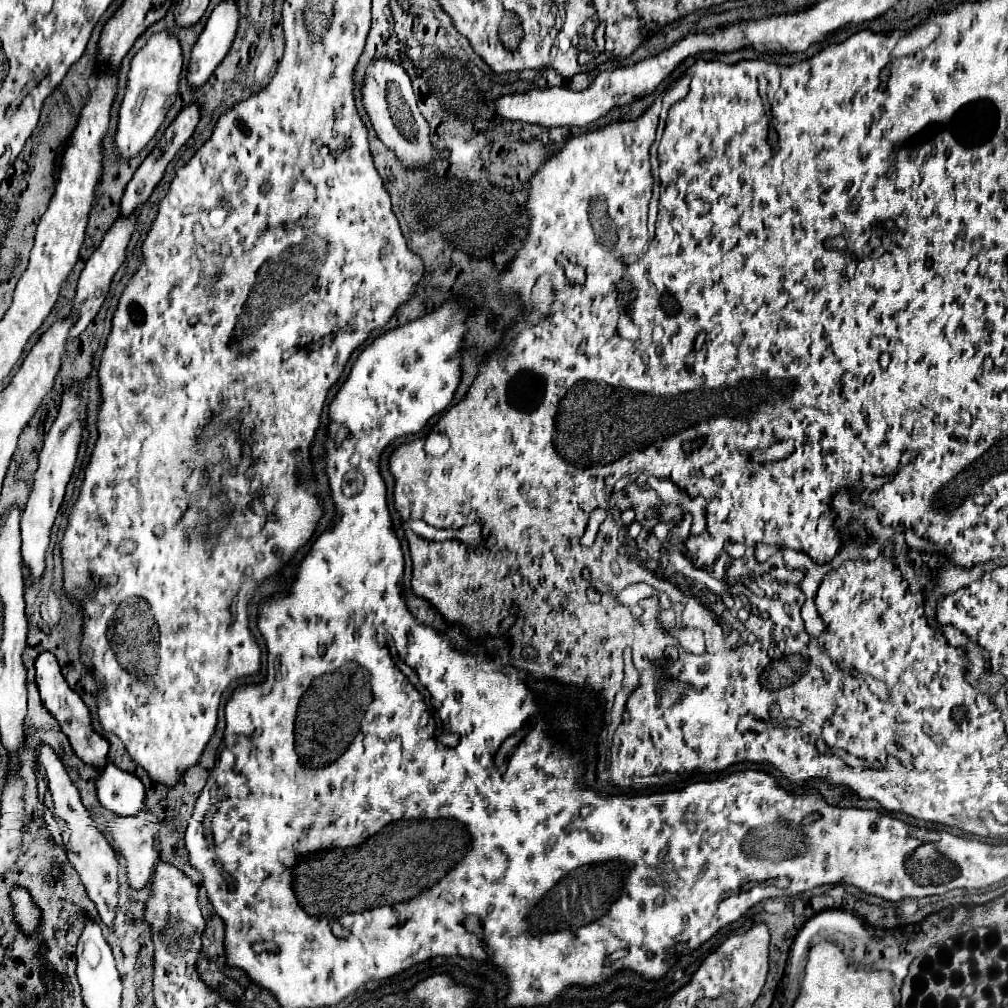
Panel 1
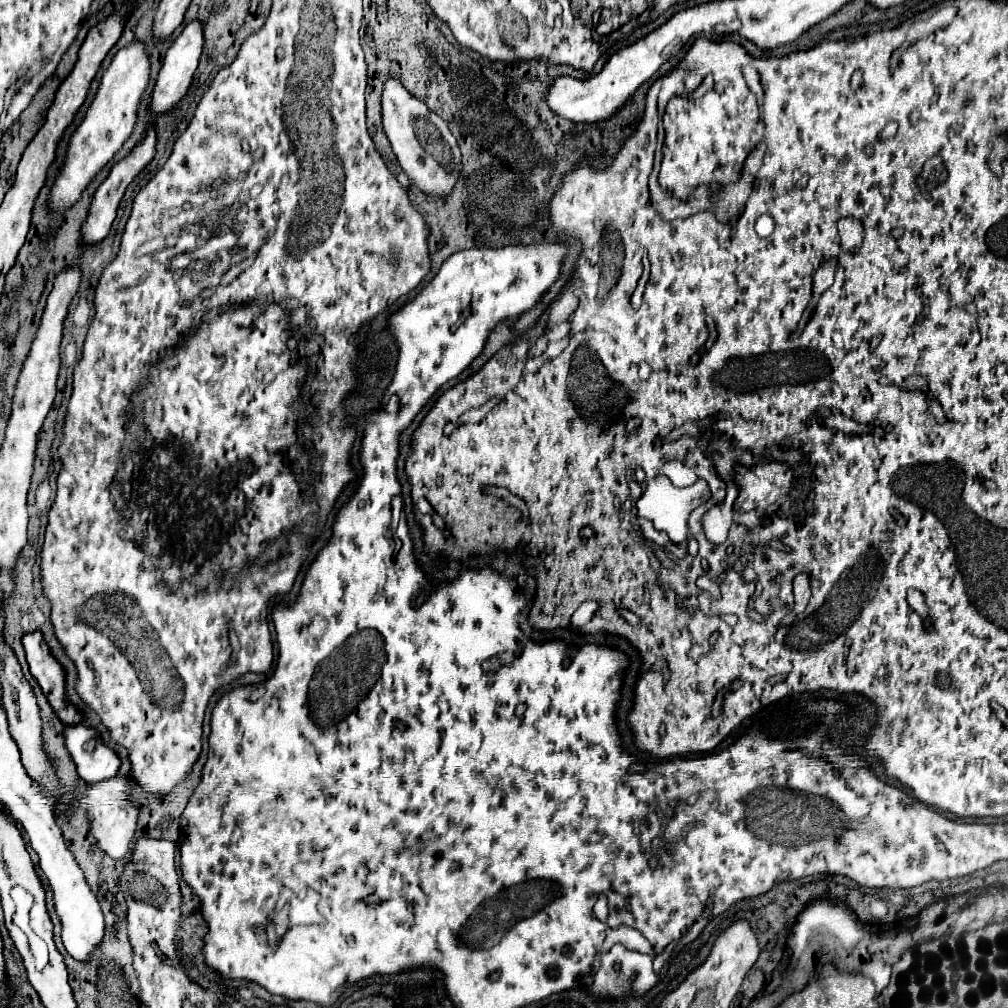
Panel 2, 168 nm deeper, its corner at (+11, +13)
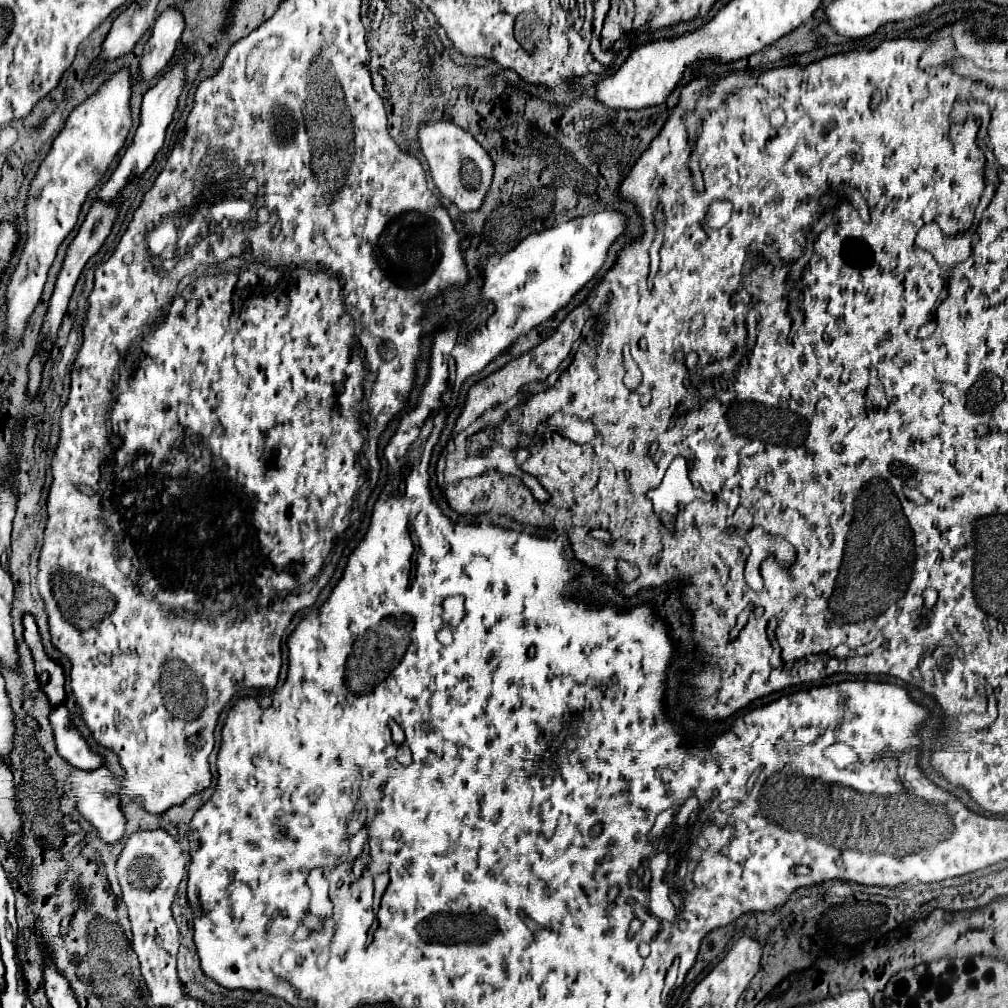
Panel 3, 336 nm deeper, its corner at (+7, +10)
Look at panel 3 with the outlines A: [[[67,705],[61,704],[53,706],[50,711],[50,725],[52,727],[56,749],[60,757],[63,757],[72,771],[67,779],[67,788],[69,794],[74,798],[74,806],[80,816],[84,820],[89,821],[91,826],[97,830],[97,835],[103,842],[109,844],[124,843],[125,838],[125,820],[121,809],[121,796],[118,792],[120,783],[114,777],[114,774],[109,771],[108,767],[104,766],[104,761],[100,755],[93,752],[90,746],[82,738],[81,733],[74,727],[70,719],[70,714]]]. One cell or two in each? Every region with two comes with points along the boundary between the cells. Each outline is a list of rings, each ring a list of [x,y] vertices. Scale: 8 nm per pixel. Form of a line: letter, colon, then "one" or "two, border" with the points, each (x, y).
A: two, border (103, 766), (97, 766), (92, 770), (72, 768)

